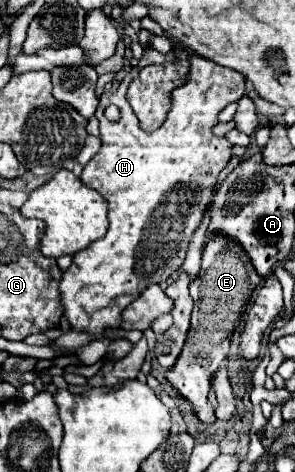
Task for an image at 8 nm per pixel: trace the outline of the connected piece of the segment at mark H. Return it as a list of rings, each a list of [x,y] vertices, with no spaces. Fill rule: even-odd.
[[[148,48],[138,66],[134,66],[126,78],[120,82],[116,92],[104,92],[100,98],[100,106],[96,110],[96,118],[100,120],[100,150],[92,156],[92,160],[82,170],[82,182],[92,190],[100,192],[108,200],[108,232],[104,238],[96,240],[82,252],[74,254],[70,268],[64,272],[60,282],[64,314],[68,322],[78,332],[88,334],[104,334],[106,328],[118,328],[122,310],[132,304],[150,284],[162,282],[162,274],[170,274],[184,264],[188,244],[192,242],[192,234],[198,230],[204,210],[212,200],[212,188],[218,182],[218,174],[232,158],[232,144],[226,138],[218,138],[212,134],[214,124],[218,124],[218,112],[226,108],[230,102],[236,102],[244,96],[246,78],[236,70],[224,68],[200,56],[192,56],[192,68],[188,74],[188,82],[174,90],[174,104],[168,114],[168,120],[154,132],[144,132],[140,128],[136,114],[132,112],[126,90],[130,80],[148,64],[164,62],[166,56],[154,48]],[[116,104],[120,108],[120,120],[110,122],[104,116],[104,110]]]

